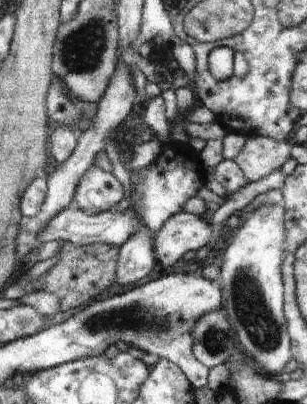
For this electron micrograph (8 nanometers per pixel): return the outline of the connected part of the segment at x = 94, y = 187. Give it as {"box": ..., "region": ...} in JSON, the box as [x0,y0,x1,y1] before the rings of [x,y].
{"box":[73,164,126,214],"region":[[[92,164],[78,180],[73,206],[86,213],[98,214],[113,210],[124,196],[126,192],[116,176]]]}

